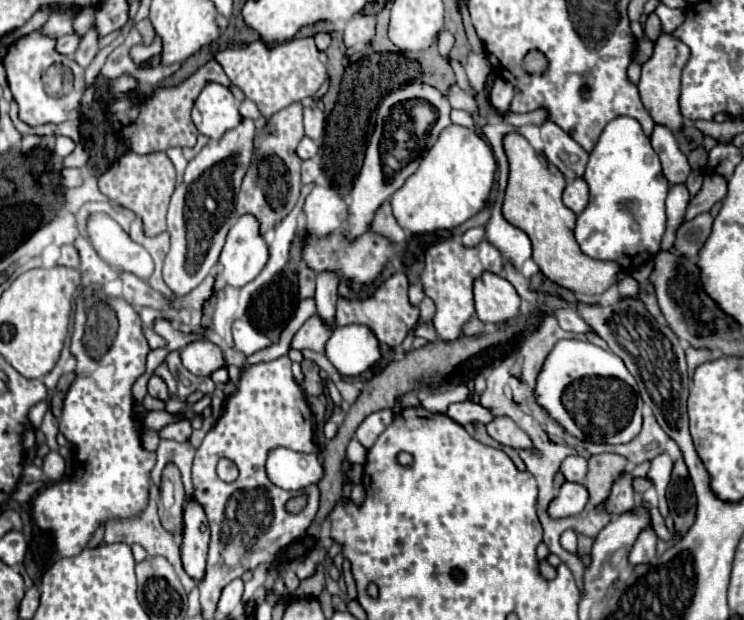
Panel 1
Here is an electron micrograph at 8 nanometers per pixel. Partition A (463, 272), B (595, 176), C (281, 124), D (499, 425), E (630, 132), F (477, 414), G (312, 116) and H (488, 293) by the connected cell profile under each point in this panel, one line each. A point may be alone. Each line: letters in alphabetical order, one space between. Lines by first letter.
A
B E
C
D
F
G
H

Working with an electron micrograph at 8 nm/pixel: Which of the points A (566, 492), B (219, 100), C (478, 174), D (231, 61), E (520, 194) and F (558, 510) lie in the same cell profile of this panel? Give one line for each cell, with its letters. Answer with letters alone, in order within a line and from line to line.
A F
B
C
D
E

